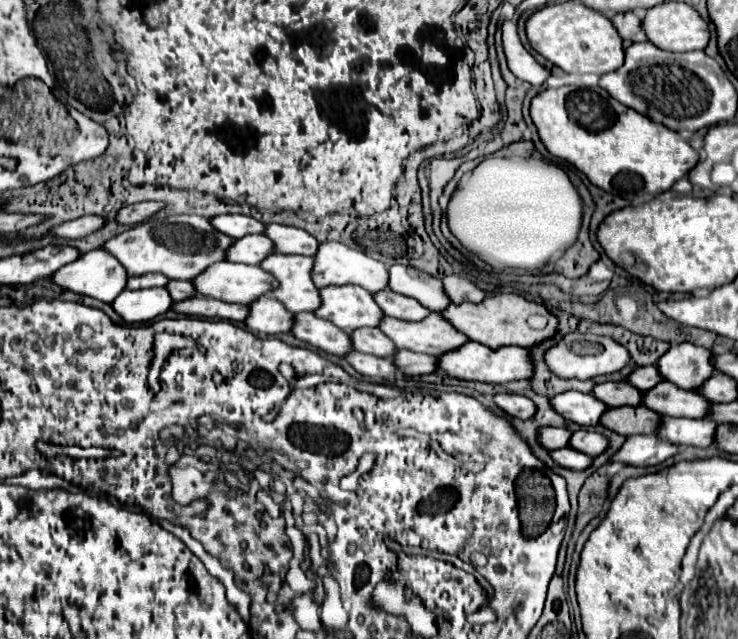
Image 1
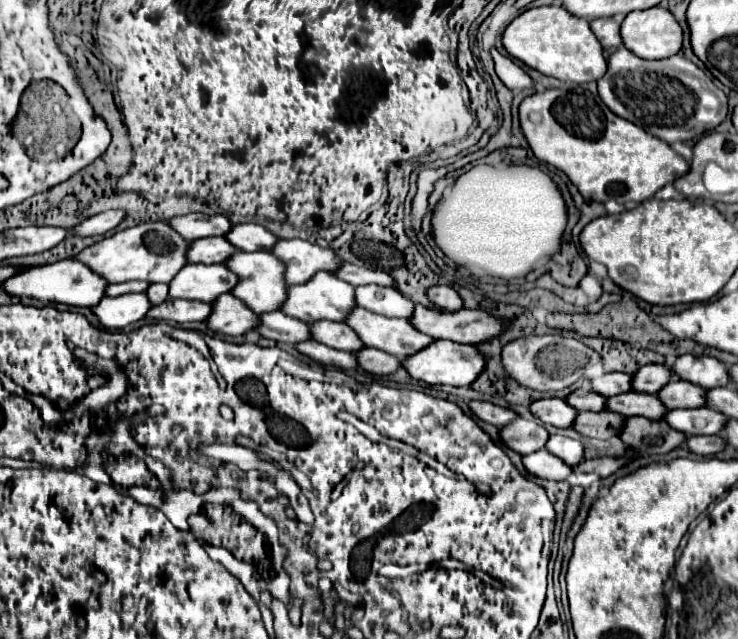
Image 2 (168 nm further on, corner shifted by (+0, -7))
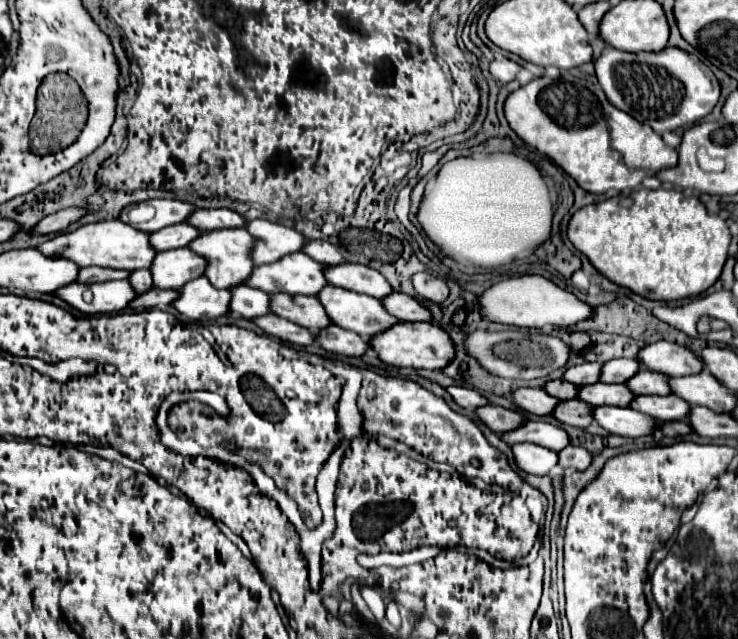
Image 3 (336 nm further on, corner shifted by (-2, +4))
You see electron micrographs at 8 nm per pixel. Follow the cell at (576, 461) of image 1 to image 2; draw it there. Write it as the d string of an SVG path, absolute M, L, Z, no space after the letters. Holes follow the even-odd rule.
M541 449L541 451L535 451L531 455L525 455L523 457L523 463L525 467L541 477L541 479L553 479L553 481L565 481L571 473L573 473L573 467L563 463L563 459L551 455L547 449Z

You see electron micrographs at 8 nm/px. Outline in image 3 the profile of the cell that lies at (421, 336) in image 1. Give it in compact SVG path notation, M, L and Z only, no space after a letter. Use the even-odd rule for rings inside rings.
M327 284L327 288L321 288L317 298L325 308L331 324L357 332L361 338L371 338L397 322L393 316L389 316L389 312L385 312L377 298L365 294Z

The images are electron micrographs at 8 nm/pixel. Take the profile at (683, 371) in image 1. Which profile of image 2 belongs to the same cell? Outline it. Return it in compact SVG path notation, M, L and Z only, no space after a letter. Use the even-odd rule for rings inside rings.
M647 365L641 367L639 373L633 377L633 391L643 393L657 393L671 381L671 367L663 365Z

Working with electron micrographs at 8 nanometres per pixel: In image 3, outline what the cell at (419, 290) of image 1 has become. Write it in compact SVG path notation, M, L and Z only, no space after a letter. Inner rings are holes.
M309 240L309 244L305 244L305 248L301 248L307 256L311 256L313 260L321 262L321 264L341 264L343 258L339 256L337 248L325 240Z

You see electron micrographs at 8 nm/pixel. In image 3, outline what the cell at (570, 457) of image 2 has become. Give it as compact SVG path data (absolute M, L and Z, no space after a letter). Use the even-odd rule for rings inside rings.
M525 420L519 428L515 428L513 432L501 432L499 438L503 442L517 444L517 442L531 442L531 444L539 444L545 446L553 452L563 450L569 444L569 436L565 430L561 430L555 424L547 424L547 422L533 422L533 420ZM553 442L561 442L561 444L553 444Z

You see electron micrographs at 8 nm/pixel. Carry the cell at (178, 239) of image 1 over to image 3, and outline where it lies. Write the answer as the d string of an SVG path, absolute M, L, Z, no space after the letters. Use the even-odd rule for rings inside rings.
M101 220L93 224L79 226L71 232L61 232L49 238L47 242L37 246L39 252L43 252L49 258L65 258L75 262L77 266L103 266L103 268L123 268L123 270L137 270L137 268L149 268L155 250L149 244L149 234L141 232L137 228L131 228L129 224L123 224L121 220Z

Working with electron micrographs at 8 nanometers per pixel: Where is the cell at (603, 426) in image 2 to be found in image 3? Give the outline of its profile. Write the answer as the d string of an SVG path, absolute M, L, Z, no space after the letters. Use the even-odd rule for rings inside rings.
M579 398L559 402L557 408L551 412L551 416L555 420L559 420L561 424L569 424L569 426L577 426L577 428L587 428L593 422L591 404L585 404Z

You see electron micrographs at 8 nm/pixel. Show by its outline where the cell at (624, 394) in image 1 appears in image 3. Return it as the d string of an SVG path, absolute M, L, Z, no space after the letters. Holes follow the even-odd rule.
M549 380L545 384L545 392L555 392L557 400L569 400L577 396L577 386L565 380Z

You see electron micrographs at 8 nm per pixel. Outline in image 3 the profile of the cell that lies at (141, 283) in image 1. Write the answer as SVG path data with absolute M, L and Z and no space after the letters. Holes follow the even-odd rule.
M89 266L89 268L81 268L77 282L81 284L95 284L95 282L107 282L107 280L121 280L127 278L129 272L127 270L109 270L109 268L97 268L97 266Z

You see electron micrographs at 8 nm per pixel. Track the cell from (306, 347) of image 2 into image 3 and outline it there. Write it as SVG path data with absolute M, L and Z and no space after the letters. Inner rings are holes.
M265 314L265 316L257 316L257 320L253 320L263 332L283 340L283 342L291 342L295 346L307 346L311 344L313 340L313 332L289 322L289 320L283 320L283 318L277 318L275 314Z

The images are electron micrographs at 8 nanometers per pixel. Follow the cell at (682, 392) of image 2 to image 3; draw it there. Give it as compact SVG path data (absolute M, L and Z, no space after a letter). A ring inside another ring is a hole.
M643 368L641 372L637 372L637 376L633 376L633 380L627 380L625 386L633 392L633 394L659 394L665 396L669 394L669 384L667 384L667 376L647 370Z

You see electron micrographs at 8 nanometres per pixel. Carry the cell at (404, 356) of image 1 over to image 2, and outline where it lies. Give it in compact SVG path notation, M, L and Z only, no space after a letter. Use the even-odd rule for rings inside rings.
M371 347L359 351L357 361L361 369L373 375L393 375L401 367L401 359L397 359L395 355L387 355L385 351L379 351L379 349L371 349Z

